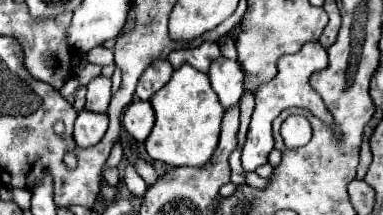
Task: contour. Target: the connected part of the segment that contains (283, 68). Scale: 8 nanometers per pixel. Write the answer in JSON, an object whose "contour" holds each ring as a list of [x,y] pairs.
{"contour":[[[319,41],[305,43],[305,45],[301,47],[301,51],[293,53],[293,55],[283,55],[283,57],[279,59],[277,67],[279,67],[277,77],[275,77],[271,83],[265,83],[263,87],[259,87],[259,91],[255,93],[255,111],[253,111],[251,125],[249,125],[247,143],[245,143],[243,153],[241,153],[241,163],[243,163],[243,169],[245,169],[245,171],[255,171],[259,165],[267,163],[267,155],[269,155],[271,149],[273,149],[271,123],[273,123],[273,119],[275,119],[283,109],[289,109],[289,107],[303,107],[303,109],[311,111],[315,117],[319,117],[321,121],[325,121],[325,125],[335,127],[335,123],[333,123],[333,119],[331,119],[331,113],[327,111],[325,103],[323,103],[319,97],[315,97],[315,91],[311,91],[311,87],[309,87],[309,77],[311,77],[311,73],[321,71],[321,69],[327,67],[327,51],[325,51],[325,47],[323,47]]]}

